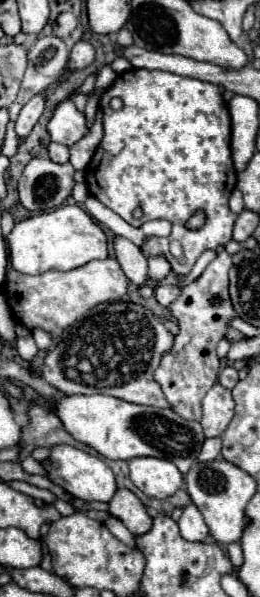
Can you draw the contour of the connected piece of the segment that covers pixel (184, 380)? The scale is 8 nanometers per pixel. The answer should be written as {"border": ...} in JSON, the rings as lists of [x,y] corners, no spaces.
{"border":[[[221,251],[207,265],[203,275],[193,283],[185,285],[181,289],[181,295],[167,307],[169,315],[179,325],[179,333],[175,335],[171,351],[163,355],[153,377],[163,389],[167,401],[173,405],[173,411],[183,419],[193,419],[193,421],[201,419],[201,399],[217,383],[221,361],[215,353],[215,347],[219,339],[225,337],[229,321],[235,317],[227,291],[229,269],[231,269],[231,255],[227,251]]]}

